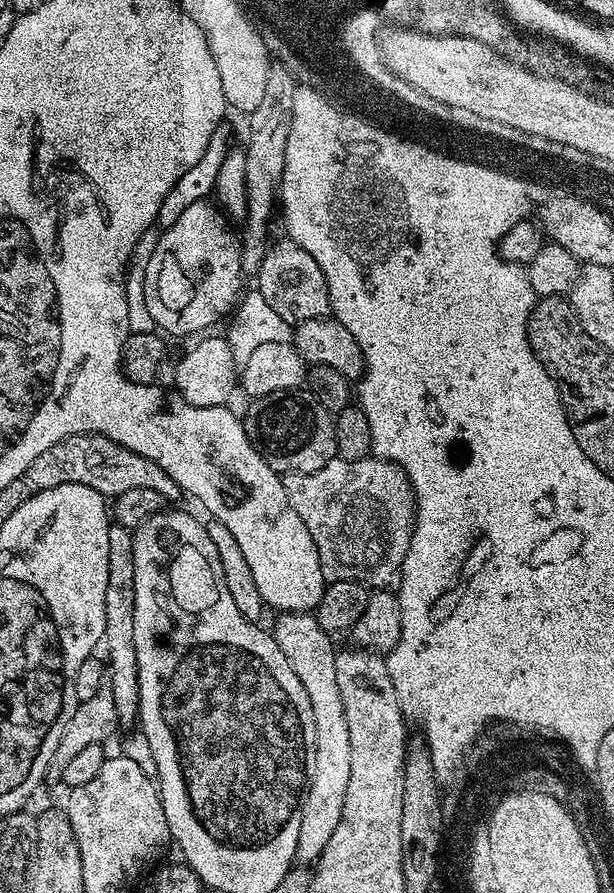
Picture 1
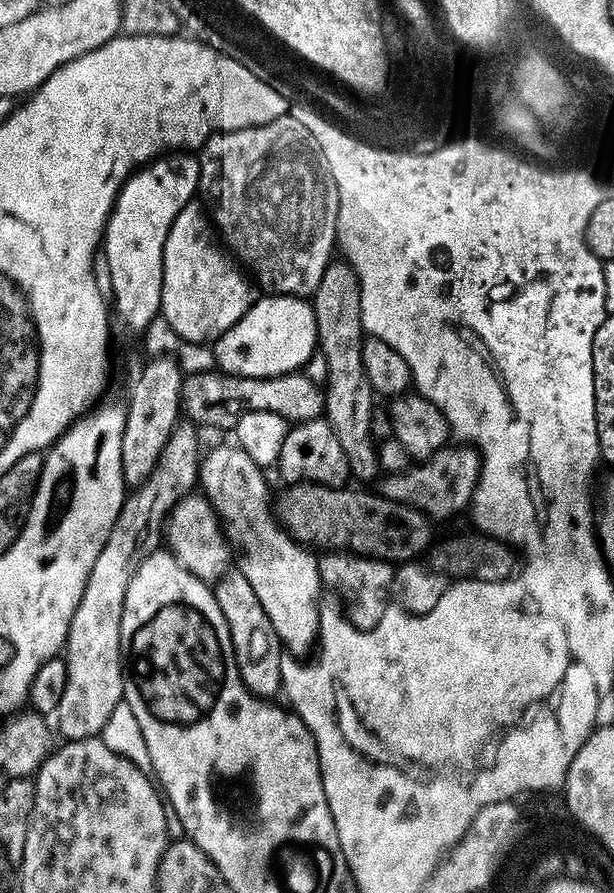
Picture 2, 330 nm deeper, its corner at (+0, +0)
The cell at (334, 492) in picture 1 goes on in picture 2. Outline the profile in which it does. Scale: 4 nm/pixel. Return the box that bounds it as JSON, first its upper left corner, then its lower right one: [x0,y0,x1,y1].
[378,446,480,522]

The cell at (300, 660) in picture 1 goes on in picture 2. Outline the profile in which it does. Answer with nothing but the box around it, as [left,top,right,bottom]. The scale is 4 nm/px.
[198,442,320,654]

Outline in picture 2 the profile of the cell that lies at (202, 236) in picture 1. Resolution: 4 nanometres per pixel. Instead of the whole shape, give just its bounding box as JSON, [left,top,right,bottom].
[160,198,254,343]

